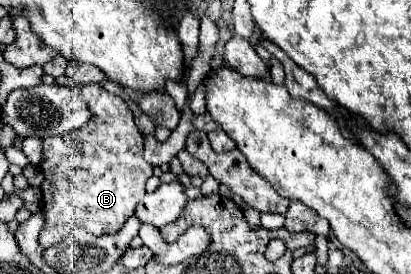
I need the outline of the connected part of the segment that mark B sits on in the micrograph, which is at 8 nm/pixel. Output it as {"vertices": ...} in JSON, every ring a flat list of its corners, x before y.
{"vertices":[[86,84,80,90,96,114,94,120,64,136,44,138,40,168,46,178,40,190,46,226,40,232,42,248,60,242,72,224,94,236,116,234,144,198,144,184,152,176,152,166,143,158,144,136,136,128,126,102,98,84]]}

